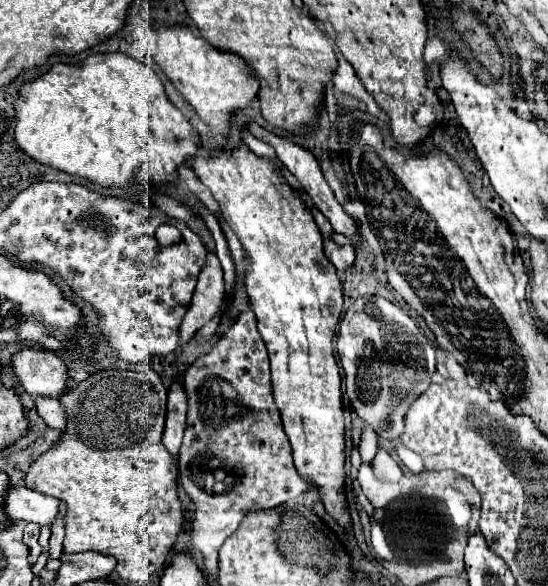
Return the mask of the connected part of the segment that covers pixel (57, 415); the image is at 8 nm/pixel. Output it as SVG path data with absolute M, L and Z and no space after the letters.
M34 397L34 405L36 405L38 415L42 417L42 421L48 427L54 427L54 429L64 431L66 417L64 417L64 409L58 403L58 399L54 399L54 397L50 397L50 399L48 397Z

